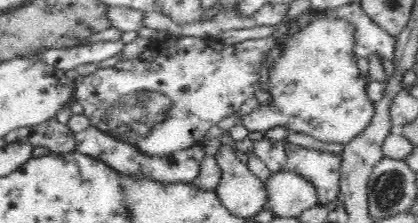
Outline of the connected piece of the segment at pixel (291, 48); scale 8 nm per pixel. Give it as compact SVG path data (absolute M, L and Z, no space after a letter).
M318 16L314 23L300 29L282 47L280 57L269 70L268 92L272 96L270 105L261 105L243 117L243 125L251 131L266 133L273 127L286 127L289 132L304 133L318 141L346 145L360 135L375 115L375 103L366 94L368 75L362 74L356 64L356 29L344 18Z

